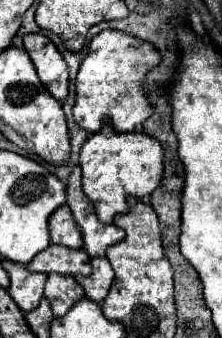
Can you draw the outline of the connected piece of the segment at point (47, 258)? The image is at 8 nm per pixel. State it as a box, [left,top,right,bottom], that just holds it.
[28,245,90,275]

